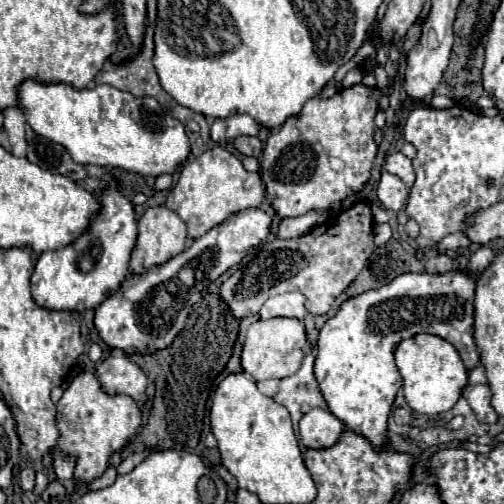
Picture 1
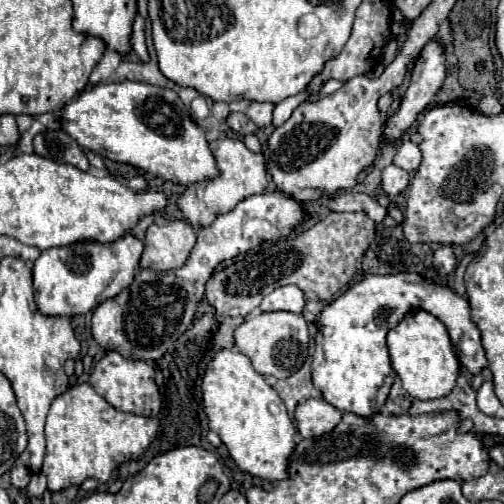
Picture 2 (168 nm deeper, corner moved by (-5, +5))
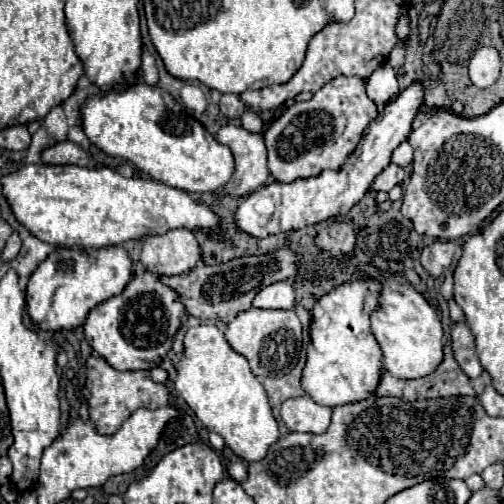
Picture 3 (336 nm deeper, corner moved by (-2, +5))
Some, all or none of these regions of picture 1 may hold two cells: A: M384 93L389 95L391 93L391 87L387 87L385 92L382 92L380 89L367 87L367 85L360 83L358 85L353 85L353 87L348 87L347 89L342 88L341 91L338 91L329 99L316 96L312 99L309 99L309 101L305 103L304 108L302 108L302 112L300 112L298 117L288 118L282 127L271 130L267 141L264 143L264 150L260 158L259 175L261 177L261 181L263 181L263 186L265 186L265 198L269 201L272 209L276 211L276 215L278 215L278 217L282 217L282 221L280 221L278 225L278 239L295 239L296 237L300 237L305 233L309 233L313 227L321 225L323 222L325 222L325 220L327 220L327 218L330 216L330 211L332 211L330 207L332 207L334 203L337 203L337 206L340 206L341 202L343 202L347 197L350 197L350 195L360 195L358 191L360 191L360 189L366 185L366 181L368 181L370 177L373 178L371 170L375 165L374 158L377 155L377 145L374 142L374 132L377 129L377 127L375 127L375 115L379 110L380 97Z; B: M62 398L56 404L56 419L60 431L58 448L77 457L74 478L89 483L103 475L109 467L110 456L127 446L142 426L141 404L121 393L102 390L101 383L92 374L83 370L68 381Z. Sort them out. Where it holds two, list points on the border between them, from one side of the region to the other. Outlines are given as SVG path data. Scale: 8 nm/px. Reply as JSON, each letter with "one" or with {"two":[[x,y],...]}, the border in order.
{"A":{"two":[[329,211],[309,210],[298,216],[282,218]]},"B":"one"}

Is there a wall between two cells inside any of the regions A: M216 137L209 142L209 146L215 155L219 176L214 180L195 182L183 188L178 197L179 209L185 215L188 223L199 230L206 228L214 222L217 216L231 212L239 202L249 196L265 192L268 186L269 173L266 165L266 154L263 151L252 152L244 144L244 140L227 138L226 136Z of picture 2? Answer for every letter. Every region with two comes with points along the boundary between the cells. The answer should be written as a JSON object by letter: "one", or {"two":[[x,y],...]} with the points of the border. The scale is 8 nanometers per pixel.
{"A":"one"}

